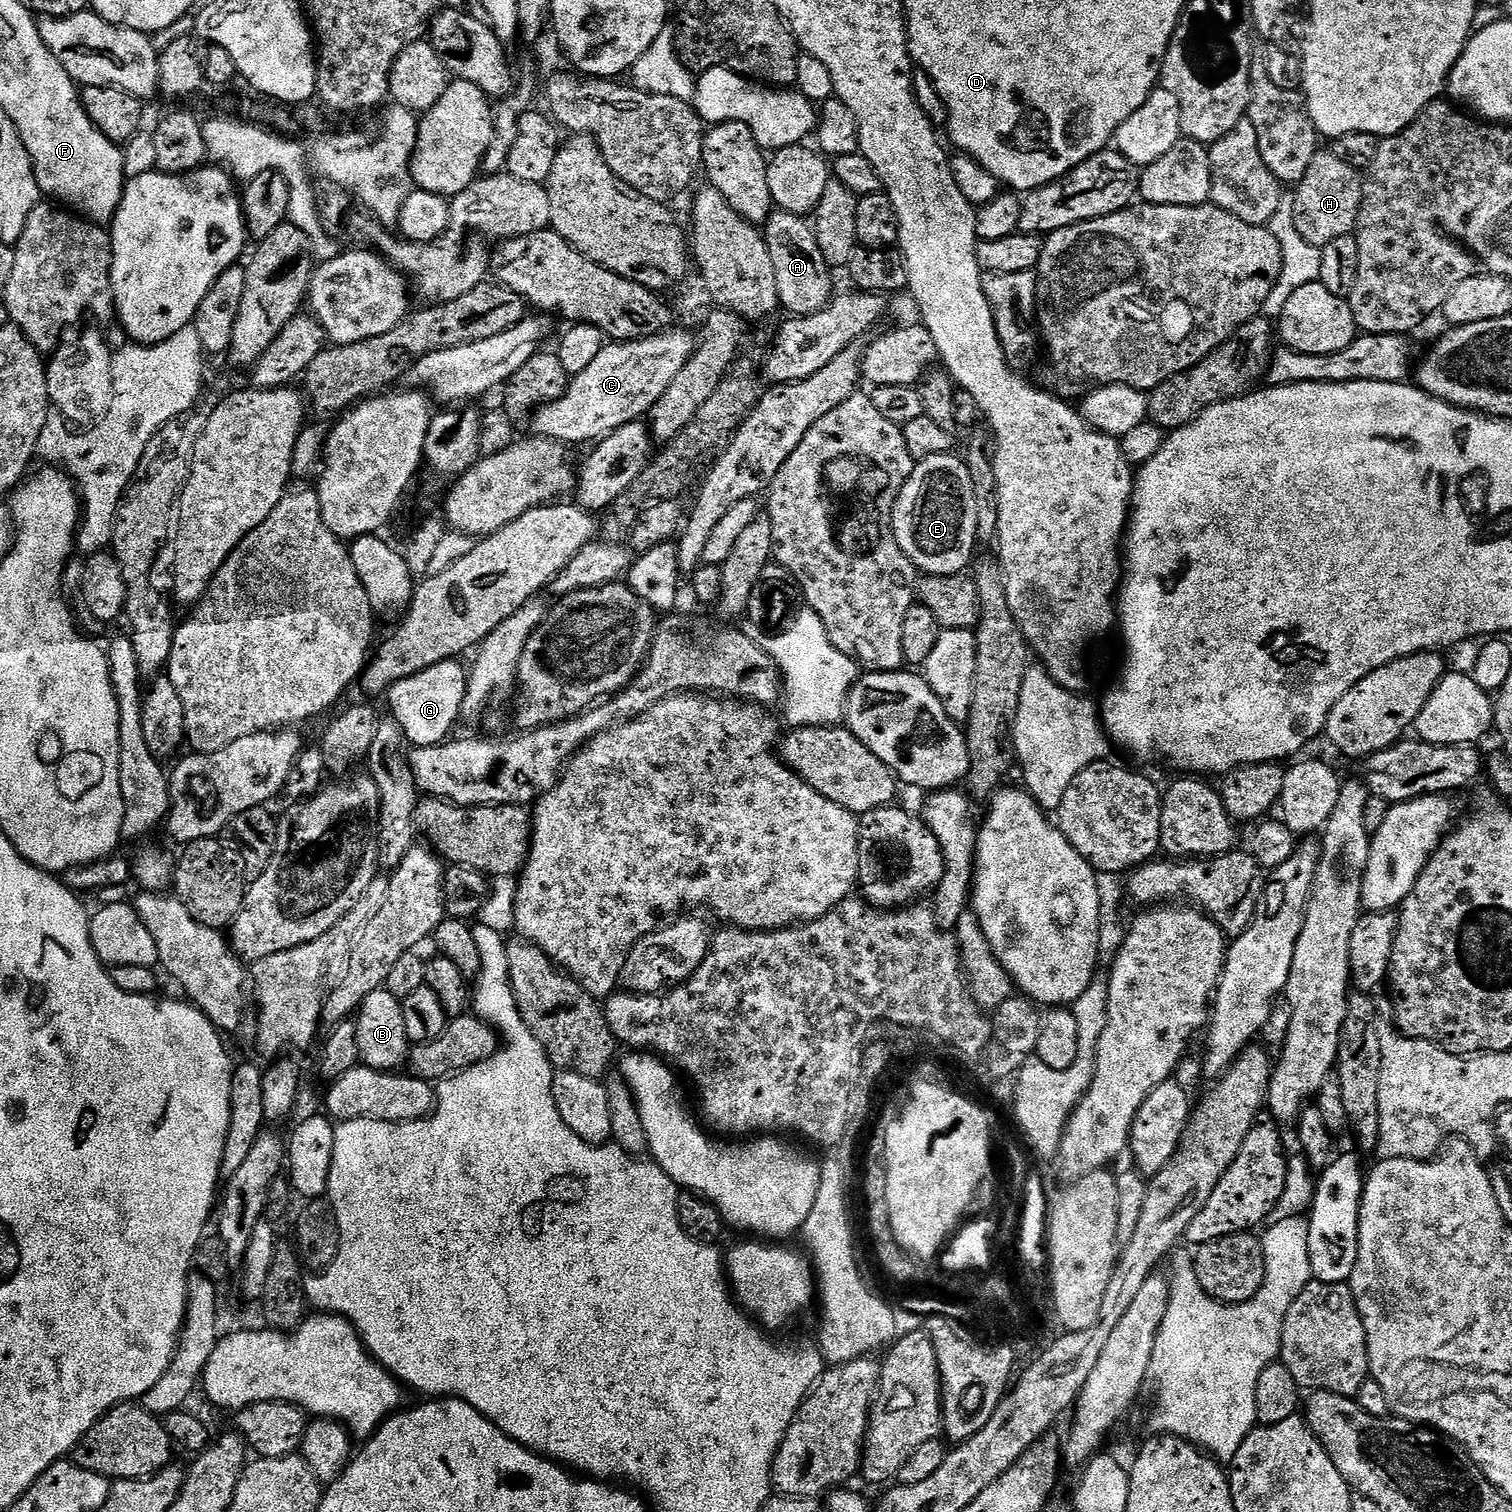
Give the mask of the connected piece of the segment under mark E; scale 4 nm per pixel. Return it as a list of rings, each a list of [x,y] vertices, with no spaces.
[[[945,454],[942,456],[931,456],[925,460],[919,461],[916,468],[910,474],[910,478],[899,488],[895,493],[896,501],[892,504],[892,528],[890,528],[890,535],[896,539],[898,546],[902,550],[902,554],[906,554],[906,558],[910,558],[910,562],[921,573],[929,576],[959,576],[973,563],[974,555],[972,551],[978,545],[978,537],[976,531],[978,530],[978,514],[974,510],[974,490],[970,486],[970,474],[968,473],[967,463],[963,459],[960,460],[956,454]]]

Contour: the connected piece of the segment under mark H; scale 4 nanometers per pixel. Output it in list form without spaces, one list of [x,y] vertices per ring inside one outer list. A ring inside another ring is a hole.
[[[1318,150],[1306,174],[1295,185],[1296,196],[1291,197],[1294,226],[1306,242],[1315,248],[1325,248],[1334,238],[1342,238],[1355,233],[1358,214],[1364,197],[1364,181],[1354,166],[1342,162],[1330,150]]]

